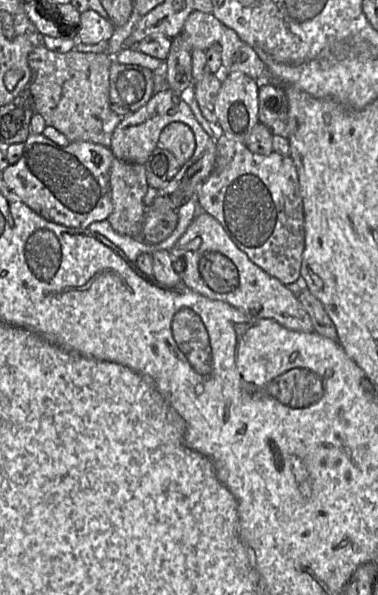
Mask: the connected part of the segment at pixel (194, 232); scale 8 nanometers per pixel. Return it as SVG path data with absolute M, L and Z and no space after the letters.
M203 212L196 216L183 235L169 250L169 253L171 253L173 257L173 263L180 259L183 259L185 262L183 272L179 273L182 281L181 286L210 299L228 303L252 317L273 319L289 330L313 332L312 321L293 292L278 279L270 276L255 265L249 257L235 245L223 226L211 215Z

